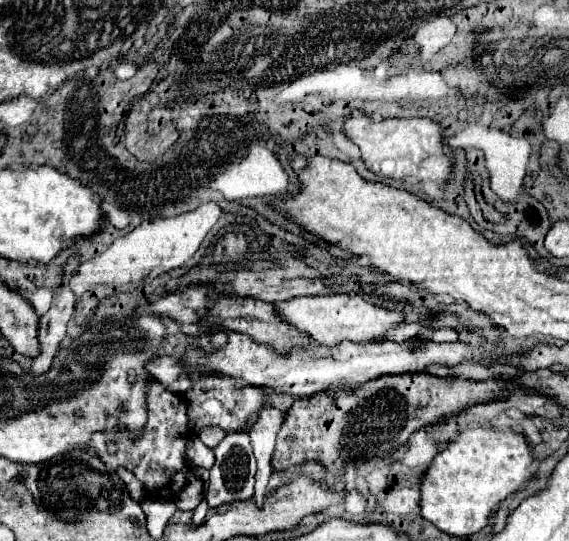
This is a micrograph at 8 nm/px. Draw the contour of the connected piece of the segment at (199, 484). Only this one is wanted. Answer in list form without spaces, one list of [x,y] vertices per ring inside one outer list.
[[[193,468],[195,474],[191,474],[191,480],[187,482],[185,490],[179,494],[177,508],[179,510],[193,510],[203,498],[209,482],[209,470],[205,468]]]

